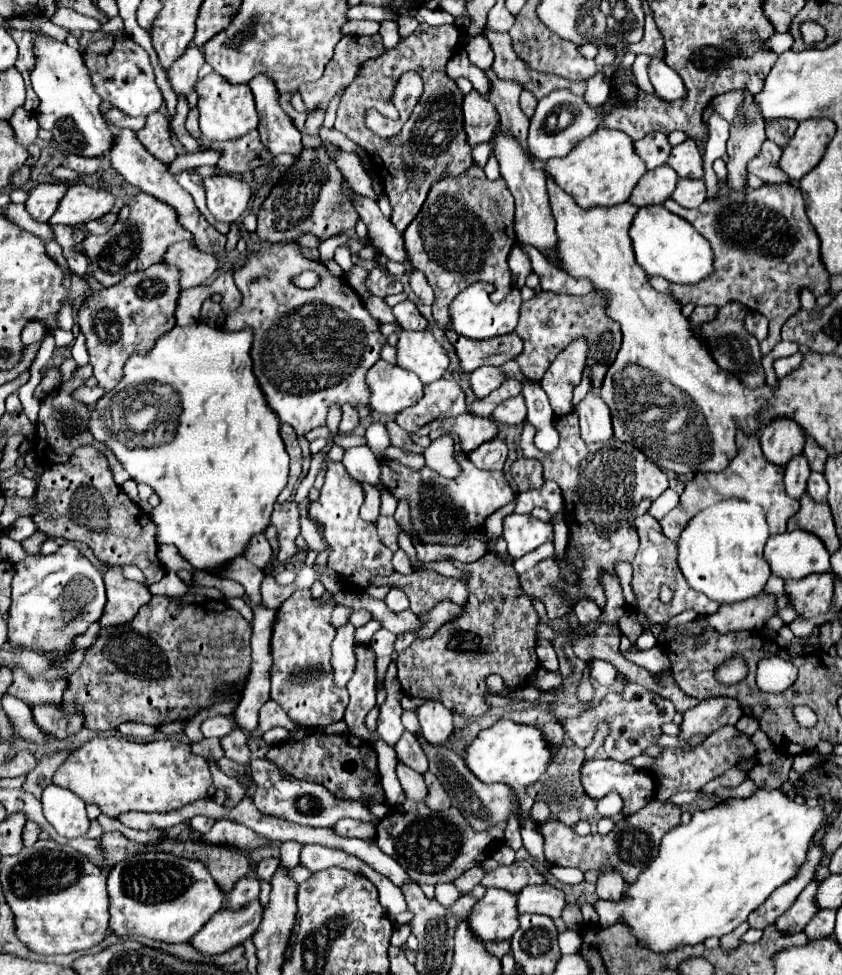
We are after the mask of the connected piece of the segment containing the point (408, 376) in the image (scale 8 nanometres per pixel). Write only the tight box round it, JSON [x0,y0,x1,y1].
[366,360,424,414]

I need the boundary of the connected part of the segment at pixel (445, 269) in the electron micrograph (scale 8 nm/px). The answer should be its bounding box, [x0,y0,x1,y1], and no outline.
[402,164,516,330]

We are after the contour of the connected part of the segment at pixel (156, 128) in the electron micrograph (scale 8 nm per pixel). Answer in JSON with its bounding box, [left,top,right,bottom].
[136,114,176,164]

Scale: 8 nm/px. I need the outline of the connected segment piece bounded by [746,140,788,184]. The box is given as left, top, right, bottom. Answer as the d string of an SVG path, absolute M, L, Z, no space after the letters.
M766 140L762 144L762 150L748 162L746 170L750 174L756 174L768 184L784 184L788 182L788 176L784 176L784 172L780 172L780 168L776 166L778 158L780 158L780 146L774 144L772 140Z

